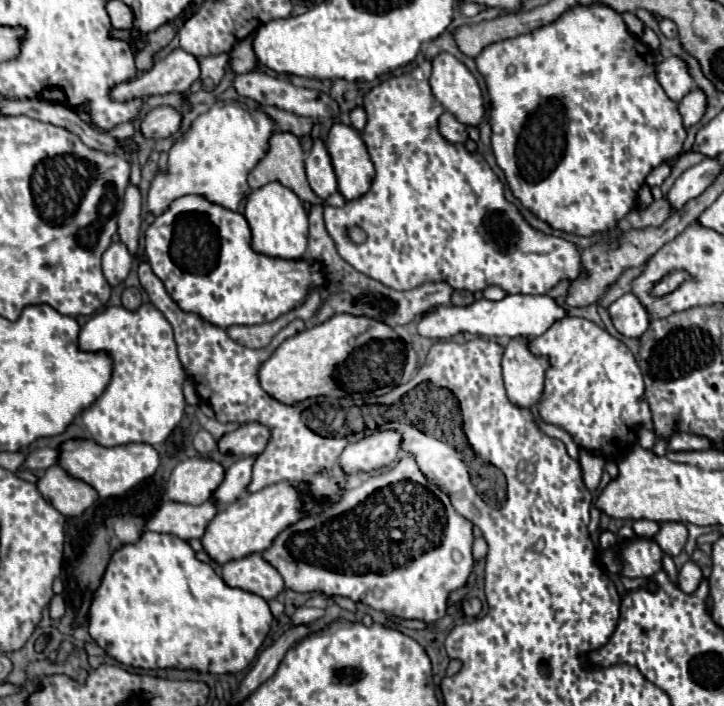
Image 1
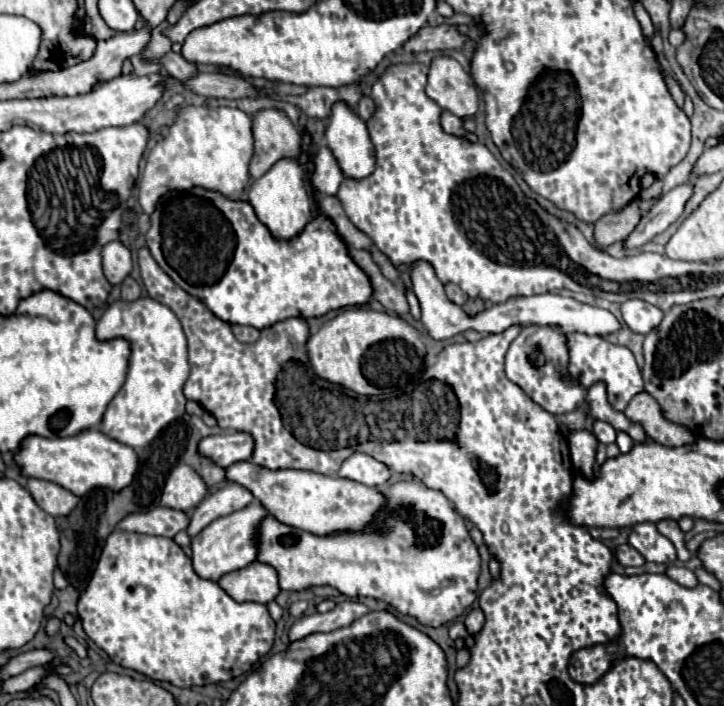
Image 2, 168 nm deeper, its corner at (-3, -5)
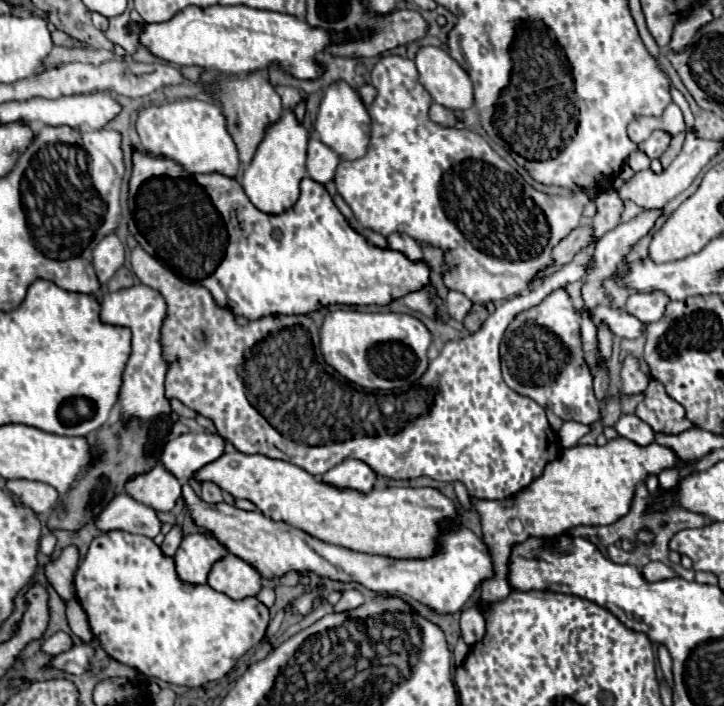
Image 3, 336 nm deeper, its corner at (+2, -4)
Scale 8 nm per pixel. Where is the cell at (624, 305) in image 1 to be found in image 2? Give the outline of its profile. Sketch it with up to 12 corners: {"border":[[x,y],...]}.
{"border":[[649,302],[621,304],[625,324],[649,334],[663,318]]}

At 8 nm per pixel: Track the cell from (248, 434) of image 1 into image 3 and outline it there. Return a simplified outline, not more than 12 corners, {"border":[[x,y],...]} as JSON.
{"border":[[184,433],[162,447],[160,463],[186,483],[226,451],[216,433]]}

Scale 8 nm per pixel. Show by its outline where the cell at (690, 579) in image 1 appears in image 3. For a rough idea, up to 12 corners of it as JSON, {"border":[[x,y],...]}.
{"border":[[650,561],[642,577],[650,583],[672,579],[676,573],[660,563]]}

